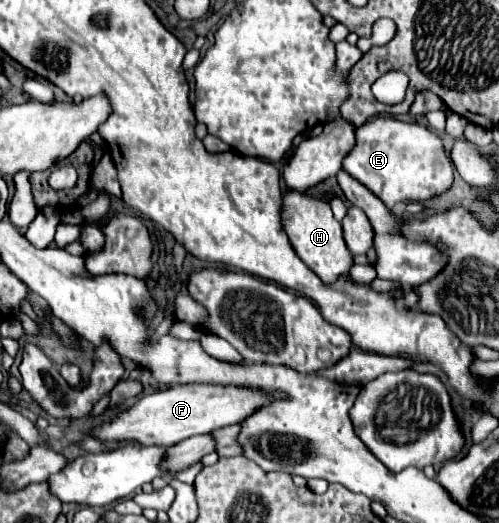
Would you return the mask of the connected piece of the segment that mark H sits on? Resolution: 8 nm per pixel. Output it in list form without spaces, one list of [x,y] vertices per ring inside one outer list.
[[[288,191],[284,195],[284,229],[288,233],[288,239],[292,247],[296,249],[298,257],[324,281],[334,283],[340,275],[348,273],[354,265],[354,257],[348,251],[344,239],[342,239],[342,225],[334,219],[330,205],[322,199],[312,199],[304,193]]]

